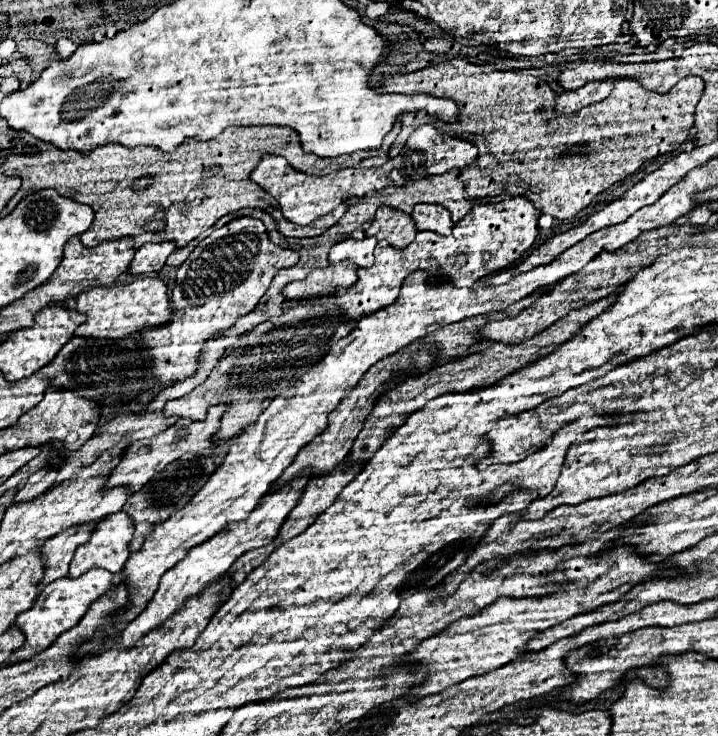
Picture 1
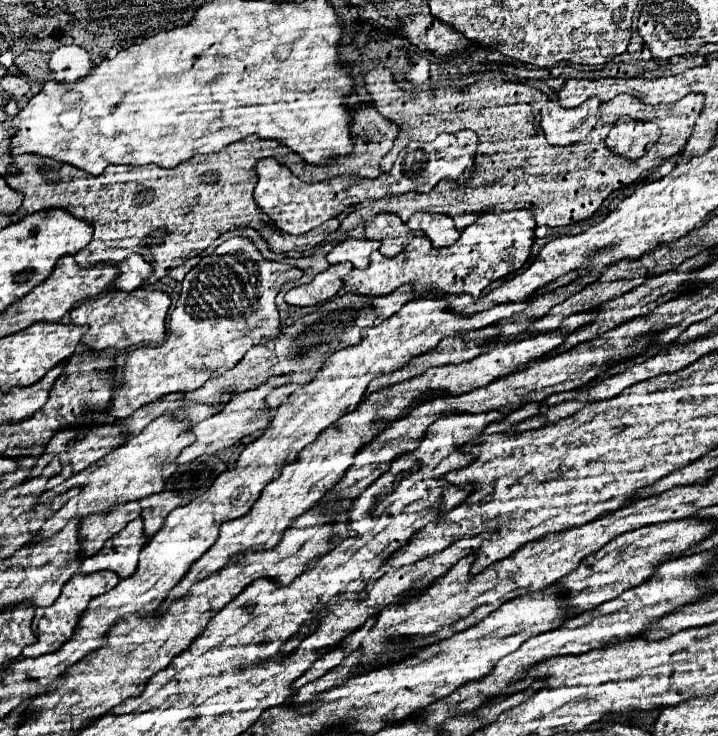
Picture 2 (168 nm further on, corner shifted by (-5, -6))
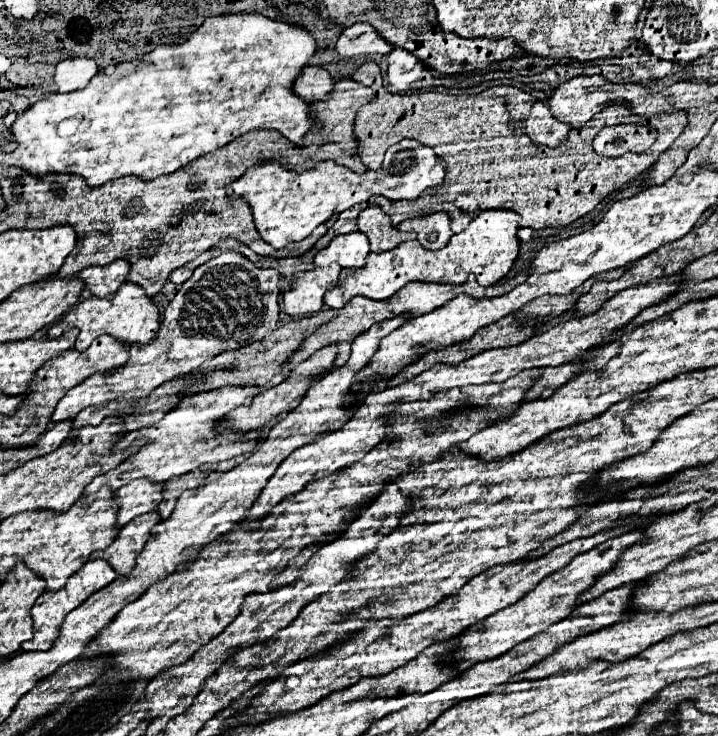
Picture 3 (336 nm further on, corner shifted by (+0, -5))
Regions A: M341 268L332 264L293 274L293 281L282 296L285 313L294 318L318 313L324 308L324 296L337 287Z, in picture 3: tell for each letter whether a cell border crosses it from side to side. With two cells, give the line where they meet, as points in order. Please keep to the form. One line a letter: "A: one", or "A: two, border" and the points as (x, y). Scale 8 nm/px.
A: one

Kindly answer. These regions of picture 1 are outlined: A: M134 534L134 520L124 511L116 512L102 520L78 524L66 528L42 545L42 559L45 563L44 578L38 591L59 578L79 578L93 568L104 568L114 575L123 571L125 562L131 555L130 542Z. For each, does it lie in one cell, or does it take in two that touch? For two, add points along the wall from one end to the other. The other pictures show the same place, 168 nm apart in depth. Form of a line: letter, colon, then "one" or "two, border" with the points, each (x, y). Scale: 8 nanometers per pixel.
A: two, border (100, 520), (88, 539), (72, 555), (72, 560), (68, 566), (68, 576)

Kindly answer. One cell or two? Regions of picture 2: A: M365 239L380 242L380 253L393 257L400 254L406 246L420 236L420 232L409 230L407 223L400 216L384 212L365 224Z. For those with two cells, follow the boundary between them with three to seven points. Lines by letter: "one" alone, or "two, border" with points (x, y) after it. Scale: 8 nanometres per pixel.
A: one

